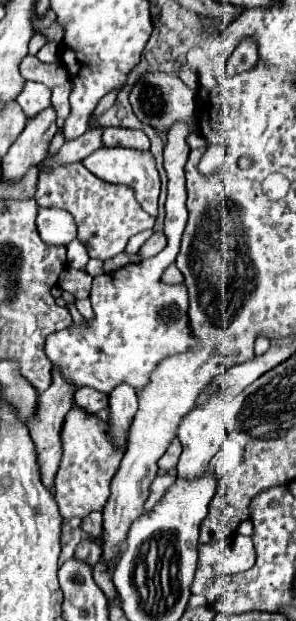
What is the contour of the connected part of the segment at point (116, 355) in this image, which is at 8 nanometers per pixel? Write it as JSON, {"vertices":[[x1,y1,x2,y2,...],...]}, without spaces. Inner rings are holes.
{"vertices":[[180,120,168,130,168,144,164,146,164,170,168,174,164,218,164,234,168,238,166,248,156,256,142,260,140,264,128,264,116,272,96,276,90,290,90,302,96,314,94,322,88,322,88,328,72,326,70,330,62,330,46,338,46,356,54,366,60,368,64,378,76,386,90,386,106,394,110,394,112,388,120,382,126,382,132,388,142,388,148,384,152,368,156,368,162,358,174,352,186,352,196,346,194,338,188,336,186,286,168,286,160,282,162,272,176,260,180,250,180,236,188,218,184,188,184,164,190,152,186,146,188,134,190,126]]}

